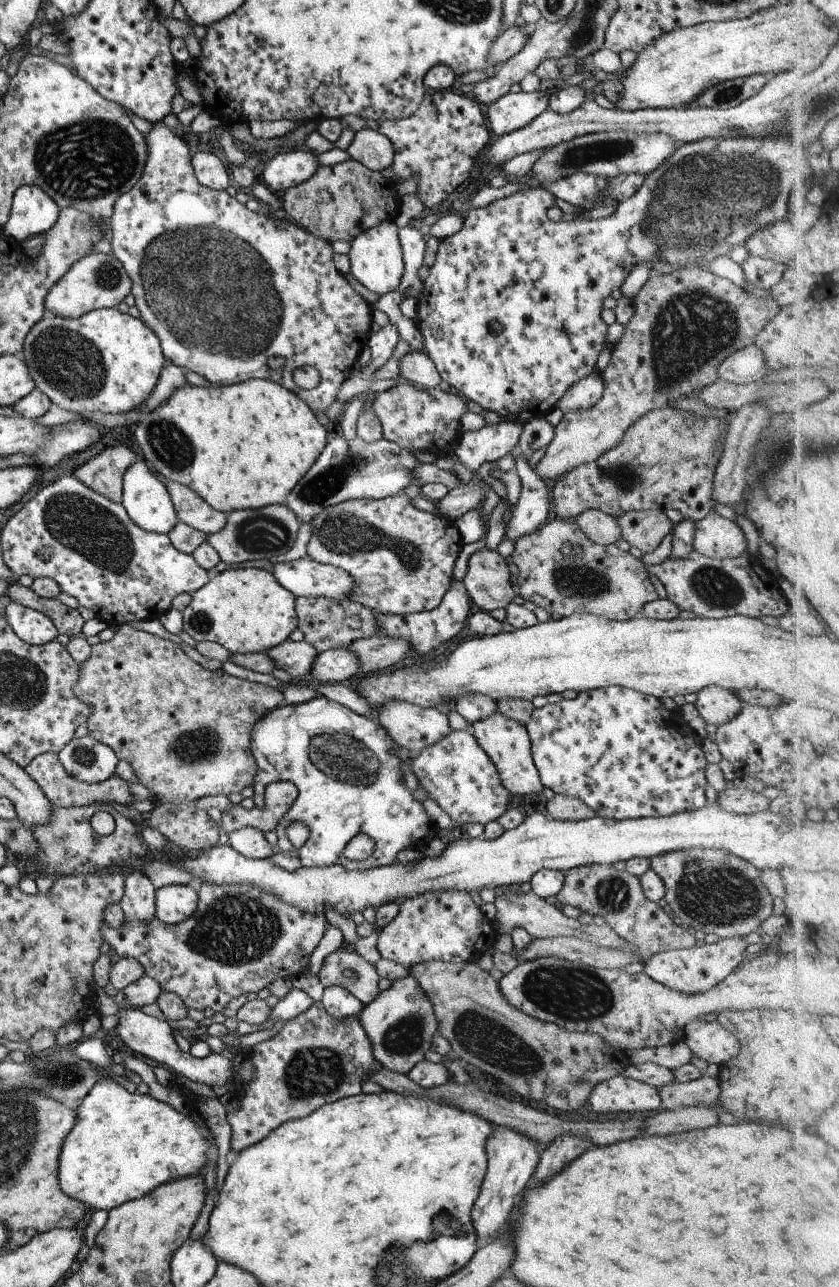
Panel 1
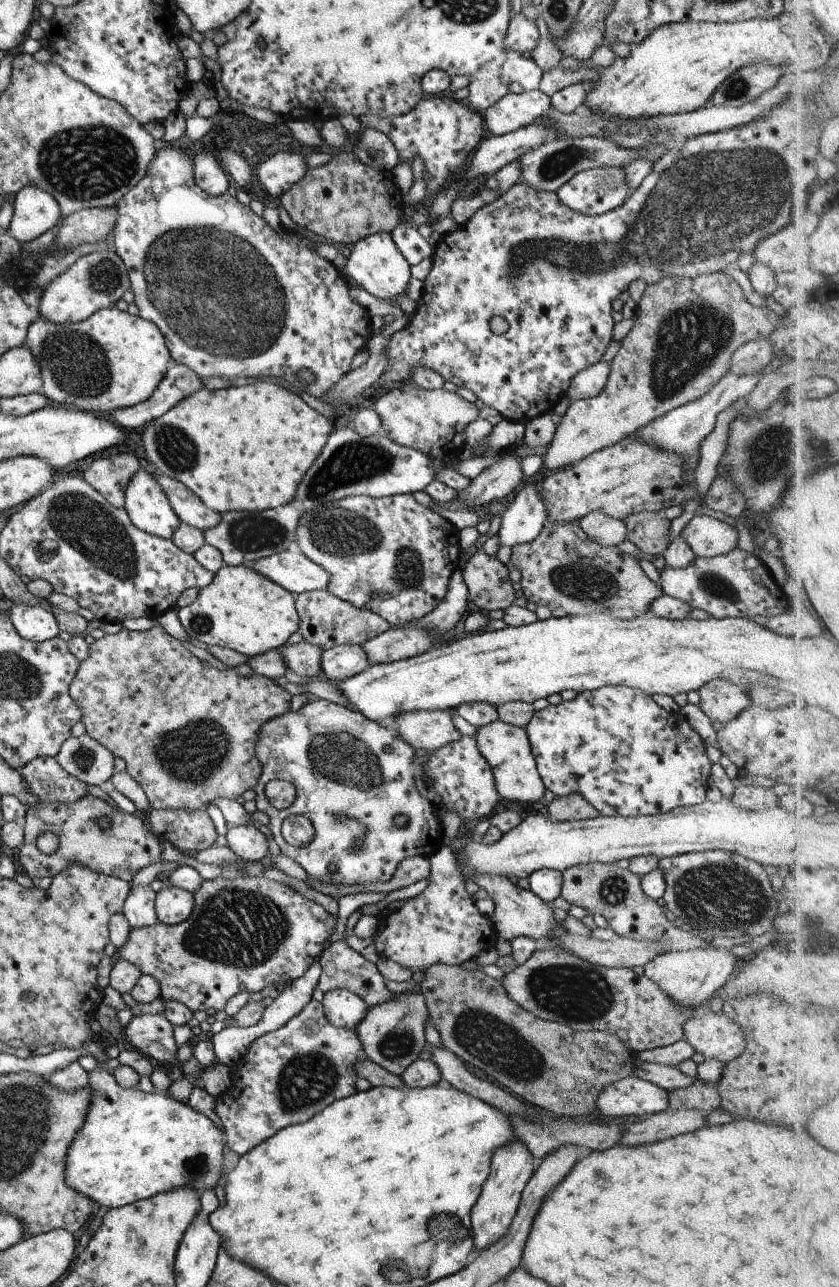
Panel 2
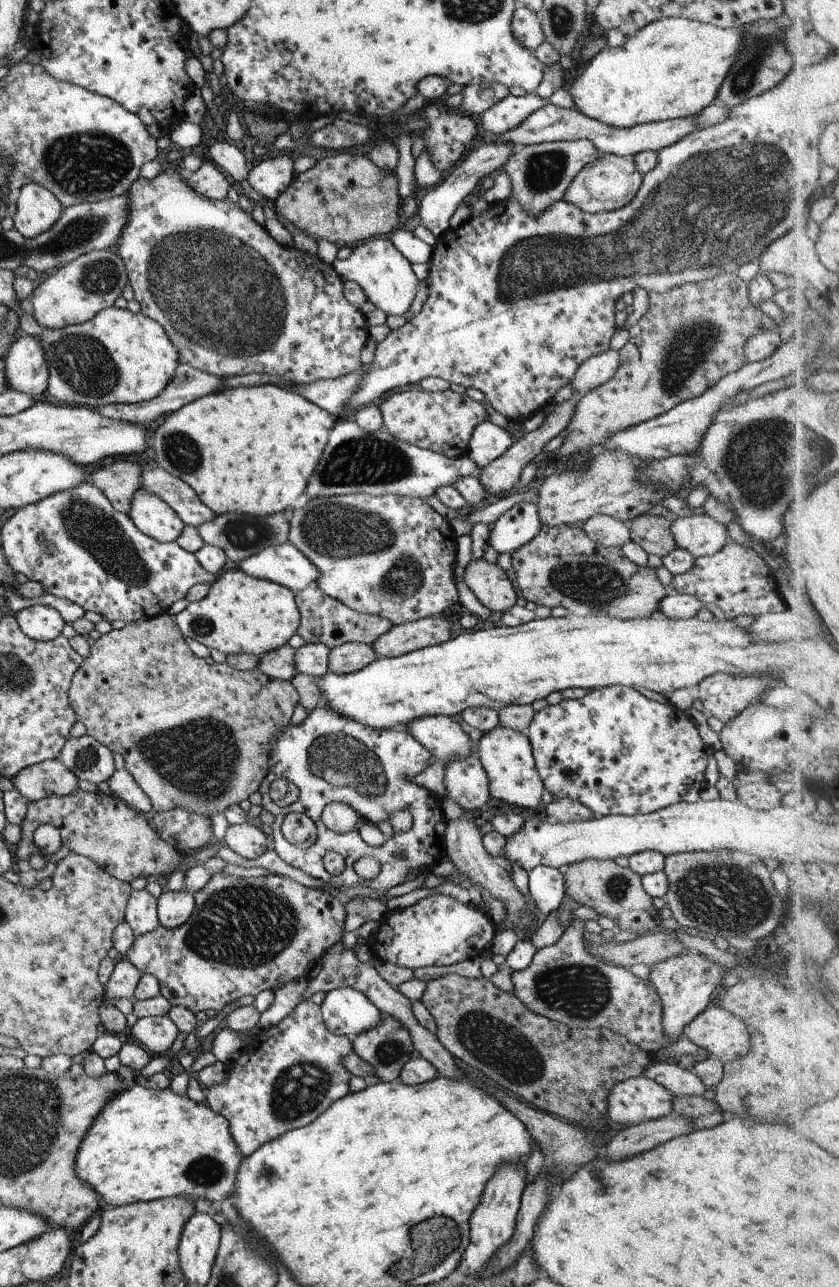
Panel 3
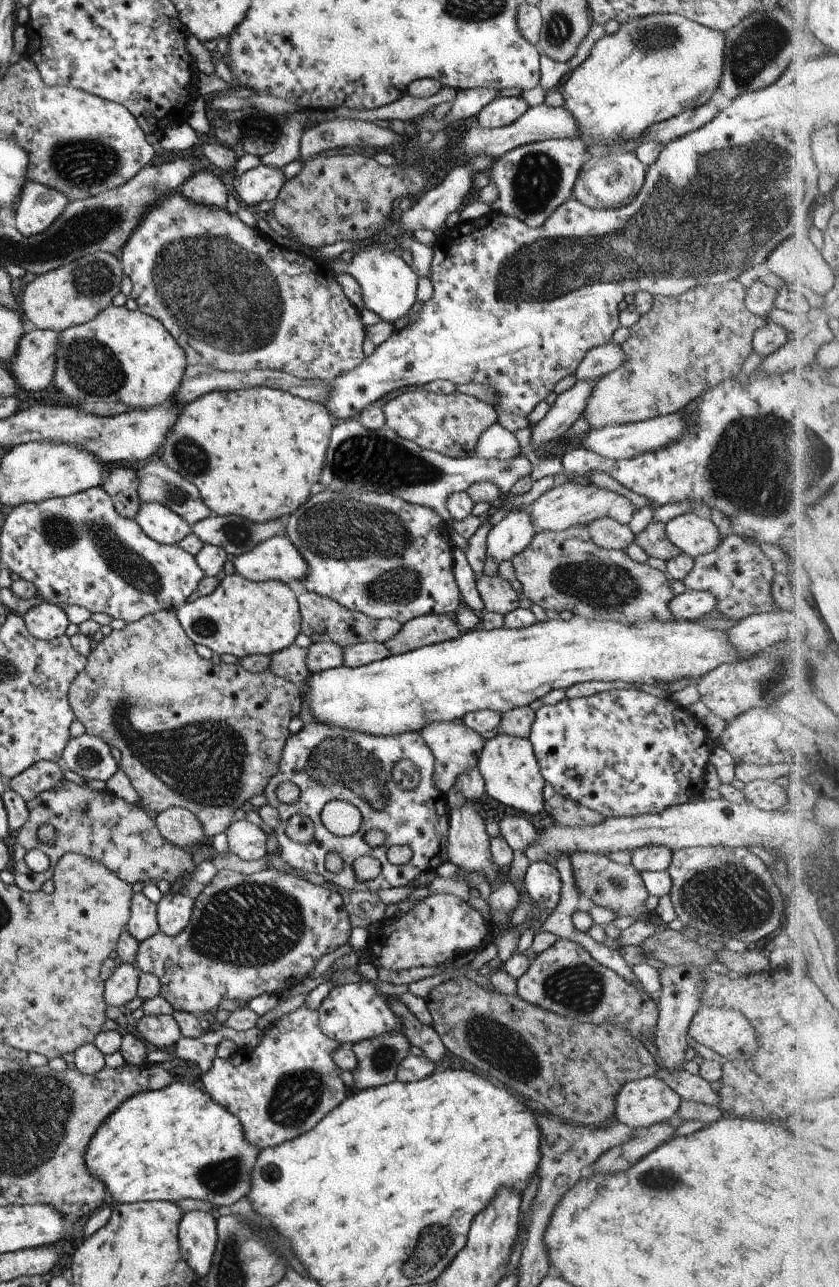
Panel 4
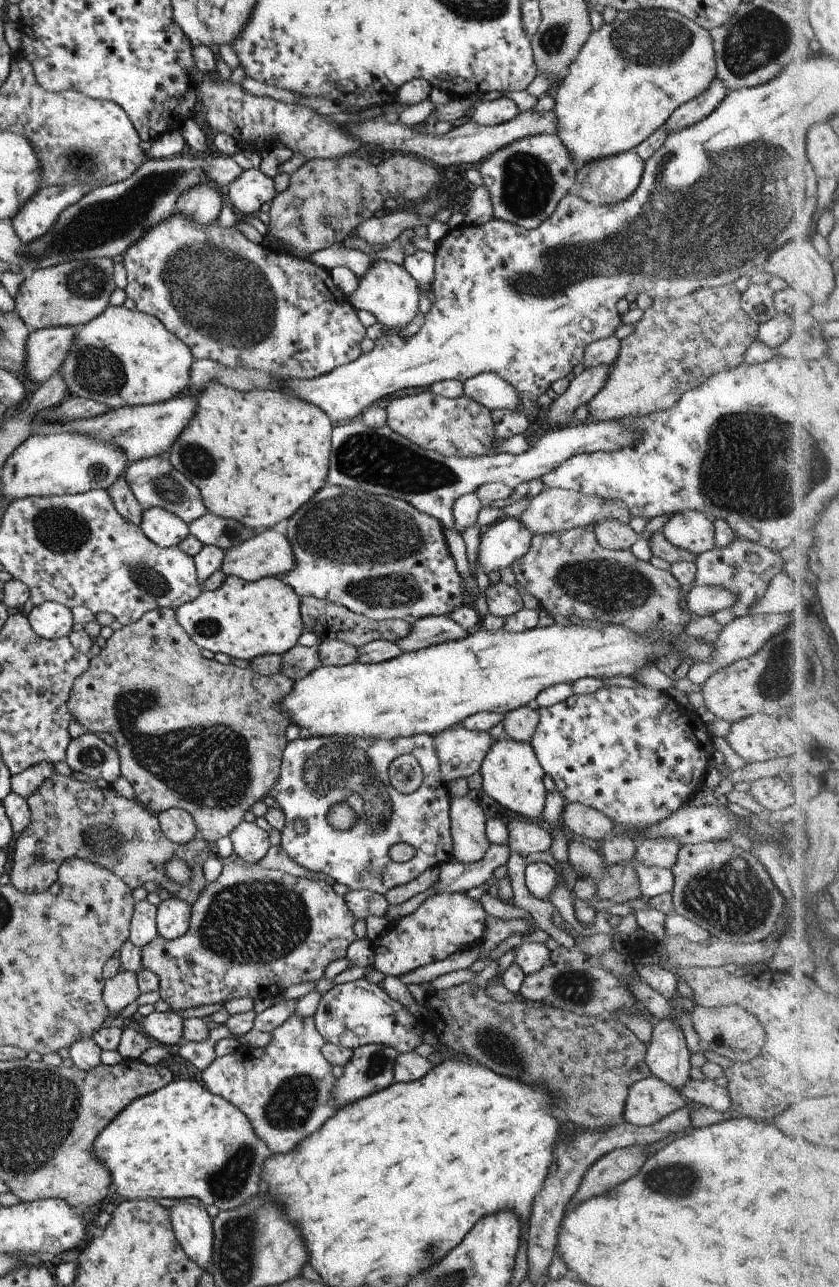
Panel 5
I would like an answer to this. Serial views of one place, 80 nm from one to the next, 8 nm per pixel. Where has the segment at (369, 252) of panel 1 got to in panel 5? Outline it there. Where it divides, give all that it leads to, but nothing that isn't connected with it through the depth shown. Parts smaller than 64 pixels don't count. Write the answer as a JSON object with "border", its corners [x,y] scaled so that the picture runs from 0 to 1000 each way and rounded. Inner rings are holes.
{"border":[[[449,202],[427,217],[426,224],[414,232],[424,242],[437,241],[448,247],[448,250],[461,255],[471,255],[483,253],[492,249],[498,242],[501,225],[480,206]]]}

